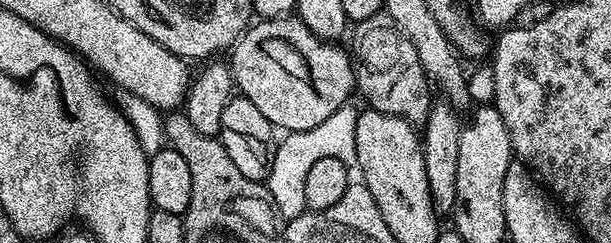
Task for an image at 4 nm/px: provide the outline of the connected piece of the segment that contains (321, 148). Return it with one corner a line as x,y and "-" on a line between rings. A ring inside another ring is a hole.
347,102
344,106
340,106
340,110
336,110
336,114
324,118
324,122
320,122
320,126
312,126
312,130
303,132
291,132
283,135
283,140
281,137
277,141
270,177
264,183
270,189
274,205
277,206
283,221
295,220
300,218
300,214
308,211
304,202
304,182
308,179
308,170
312,170
312,162
316,162
320,158
340,158
340,162
350,166
357,161
358,113
359,109
353,108
353,103

